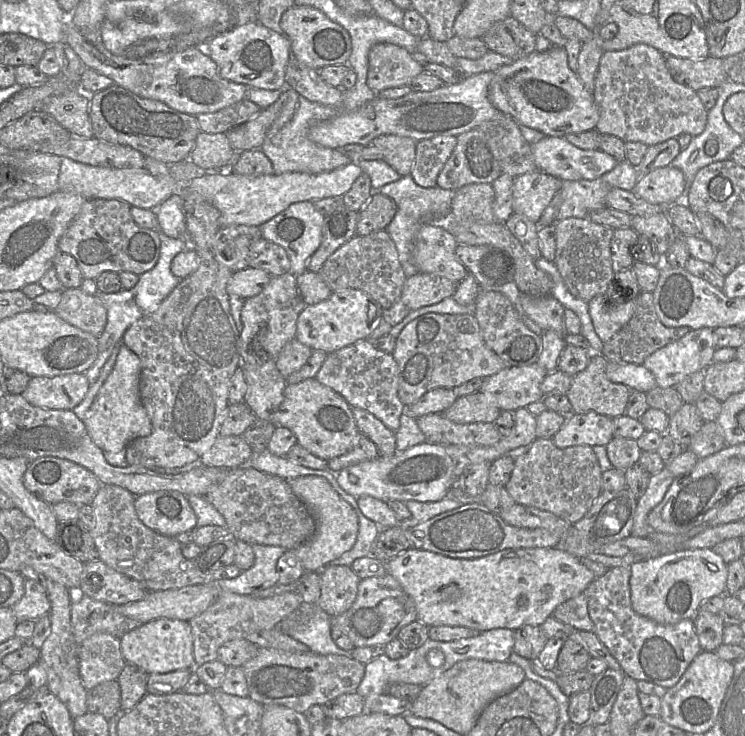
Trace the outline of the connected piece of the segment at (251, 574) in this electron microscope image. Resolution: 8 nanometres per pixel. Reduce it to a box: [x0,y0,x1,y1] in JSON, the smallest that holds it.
[215,545,286,595]

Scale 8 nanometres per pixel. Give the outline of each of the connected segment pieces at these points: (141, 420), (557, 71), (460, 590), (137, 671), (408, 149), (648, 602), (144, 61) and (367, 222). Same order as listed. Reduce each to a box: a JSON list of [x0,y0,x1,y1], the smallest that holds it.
[[83,344,152,452],[489,46,599,137],[387,547,595,631],[118,663,148,713],[370,135,416,176],[630,548,728,624],[64,18,250,116],[356,191,397,236]]

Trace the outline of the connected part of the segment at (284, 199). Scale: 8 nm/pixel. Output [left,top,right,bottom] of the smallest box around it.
[190,163,361,227]

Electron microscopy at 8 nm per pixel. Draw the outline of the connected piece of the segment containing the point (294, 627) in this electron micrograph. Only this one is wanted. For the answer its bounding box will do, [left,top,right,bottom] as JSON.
[284,604,351,656]

